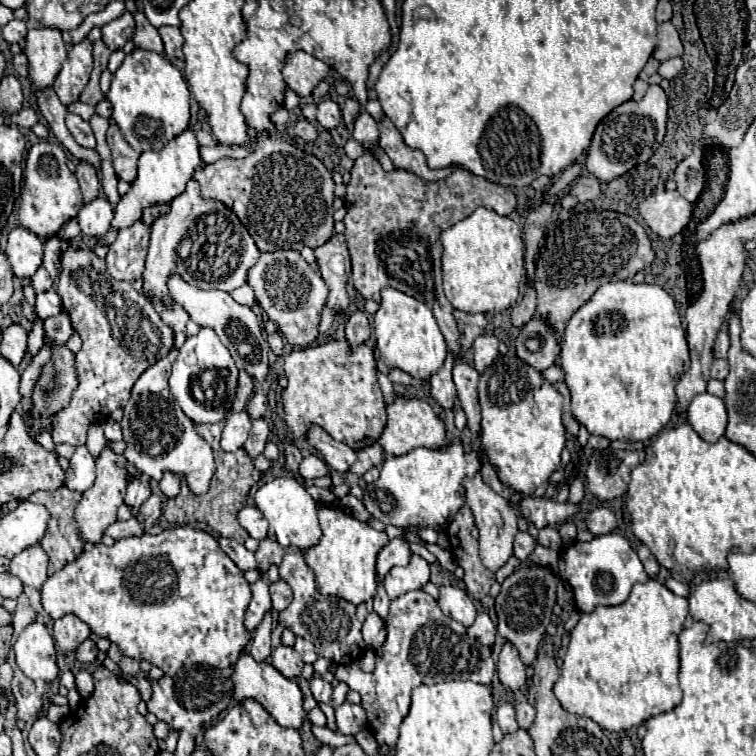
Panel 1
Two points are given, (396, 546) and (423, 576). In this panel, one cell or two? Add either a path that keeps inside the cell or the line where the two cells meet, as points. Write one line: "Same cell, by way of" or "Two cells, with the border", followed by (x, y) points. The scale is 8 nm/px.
Two cells, with the border (381, 581), (385, 578), (385, 575), (393, 567), (407, 566), (409, 564), (410, 558), (413, 557), (414, 554)

